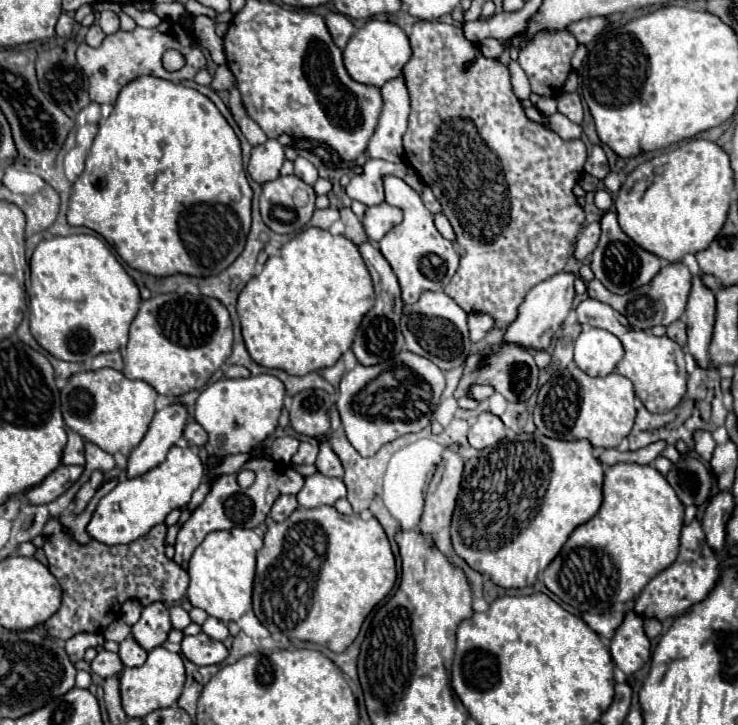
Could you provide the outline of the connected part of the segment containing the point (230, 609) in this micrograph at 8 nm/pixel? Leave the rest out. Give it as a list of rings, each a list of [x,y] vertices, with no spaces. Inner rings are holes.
[[[231,528],[207,534],[207,538],[197,546],[189,560],[189,602],[225,624],[231,620],[237,622],[247,610],[251,610],[255,554],[261,550],[261,546],[263,538],[247,528]]]

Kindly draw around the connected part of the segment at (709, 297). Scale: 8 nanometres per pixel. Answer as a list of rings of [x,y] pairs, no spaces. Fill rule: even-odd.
[[[693,278],[693,288],[683,314],[687,326],[687,346],[689,354],[697,364],[707,368],[709,364],[709,342],[715,324],[715,296],[703,286],[701,278]]]

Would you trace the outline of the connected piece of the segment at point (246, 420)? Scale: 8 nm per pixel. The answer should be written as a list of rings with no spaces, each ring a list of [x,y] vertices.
[[[269,374],[249,378],[221,378],[209,384],[195,402],[195,420],[209,434],[211,454],[225,458],[229,454],[255,450],[269,434],[275,432],[283,408],[285,386],[279,378]]]

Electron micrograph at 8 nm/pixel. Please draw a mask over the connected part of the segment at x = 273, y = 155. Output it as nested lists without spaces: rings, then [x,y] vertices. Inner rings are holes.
[[[267,140],[265,144],[253,148],[247,170],[255,182],[265,184],[279,176],[283,160],[283,146],[277,140]]]

